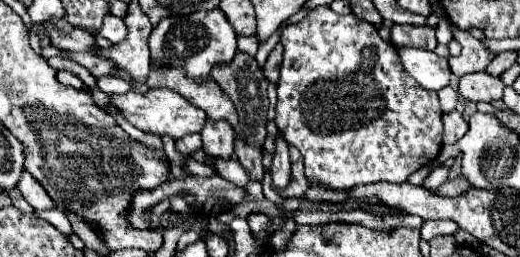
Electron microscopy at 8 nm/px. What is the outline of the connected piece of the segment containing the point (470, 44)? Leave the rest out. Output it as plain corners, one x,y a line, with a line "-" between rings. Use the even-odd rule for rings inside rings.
448,20
450,28
452,28
452,34
454,34
454,40
460,42
462,46
462,54
458,58
448,58
448,64
450,64
450,70
454,76
462,76
462,74
468,74
468,72
480,72
488,66
488,62
494,58
492,52
488,52
484,48
484,44
480,40
476,40
472,34
460,30
458,26
454,26
450,20

